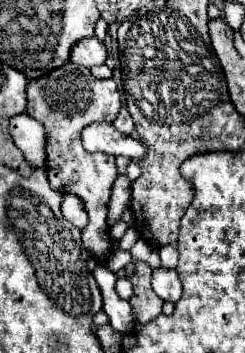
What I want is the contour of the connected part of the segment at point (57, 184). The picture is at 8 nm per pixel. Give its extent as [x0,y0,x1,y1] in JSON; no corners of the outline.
[26,63,120,265]

